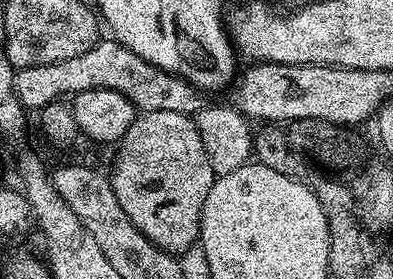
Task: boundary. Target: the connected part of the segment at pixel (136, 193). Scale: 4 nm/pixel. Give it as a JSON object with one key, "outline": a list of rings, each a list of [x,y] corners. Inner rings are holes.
{"outline":[[[153,111],[138,114],[131,127],[127,129],[117,145],[117,158],[113,161],[113,173],[108,174],[111,187],[115,191],[115,199],[123,211],[127,211],[127,219],[138,231],[155,247],[165,253],[182,255],[189,248],[198,244],[201,236],[201,217],[197,205],[193,205],[193,213],[185,209],[185,205],[171,205],[163,207],[153,201],[153,187],[145,189],[147,175],[153,179],[153,173],[147,173],[147,165],[153,163],[173,163],[171,157],[183,157],[179,161],[191,161],[195,167],[199,157],[209,157],[199,135],[196,120],[186,113],[173,111]],[[165,157],[165,159],[161,159]],[[169,157],[169,159],[167,159]]]}

